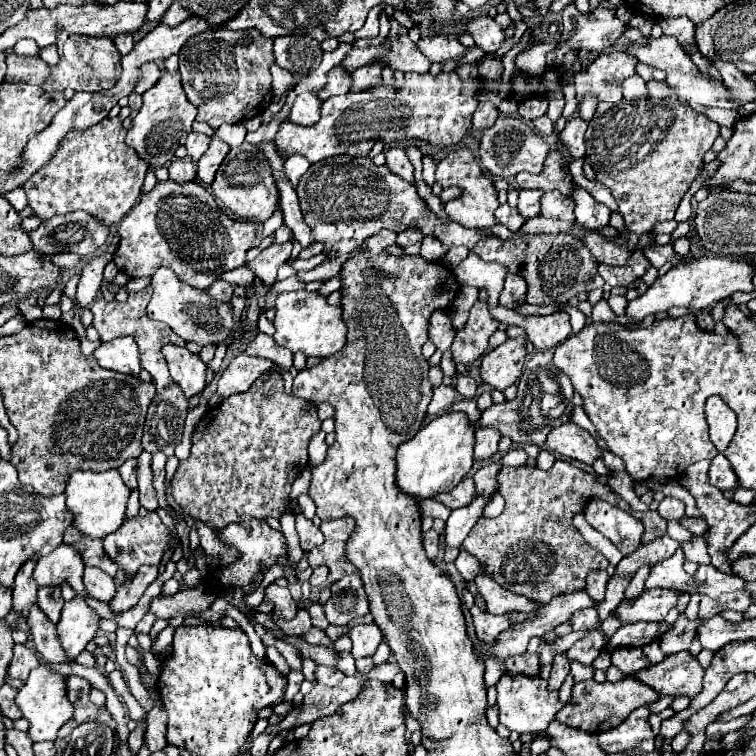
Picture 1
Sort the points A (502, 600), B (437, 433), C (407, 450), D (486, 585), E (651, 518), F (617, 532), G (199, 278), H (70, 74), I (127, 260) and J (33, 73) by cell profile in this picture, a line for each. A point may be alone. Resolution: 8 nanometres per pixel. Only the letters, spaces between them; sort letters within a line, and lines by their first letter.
A D
B C
E
F
G I
H
J

